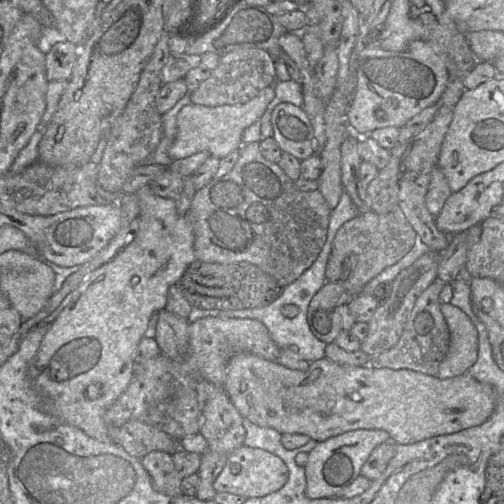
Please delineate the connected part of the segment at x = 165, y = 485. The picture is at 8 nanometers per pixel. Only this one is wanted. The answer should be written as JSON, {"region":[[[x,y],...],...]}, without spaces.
{"region":[[[157,450],[149,451],[140,457],[140,461],[156,491],[169,496],[182,495],[181,476],[174,467],[171,454]]]}

